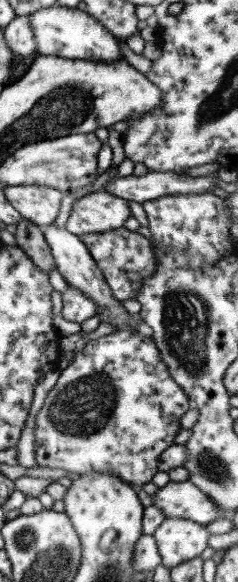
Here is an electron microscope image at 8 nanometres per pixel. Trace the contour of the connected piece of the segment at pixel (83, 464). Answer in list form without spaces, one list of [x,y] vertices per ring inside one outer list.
[[[114,330],[109,335],[88,340],[82,345],[82,349],[74,354],[68,366],[60,371],[59,376],[52,388],[46,394],[42,408],[35,416],[34,436],[34,459],[40,467],[50,469],[64,469],[72,474],[112,474],[125,481],[134,490],[140,489],[141,485],[150,481],[151,477],[158,471],[157,463],[160,454],[173,444],[174,437],[181,430],[179,418],[188,411],[188,397],[181,387],[169,376],[166,365],[160,360],[160,354],[156,350],[155,343],[149,337],[130,334],[126,330]]]

